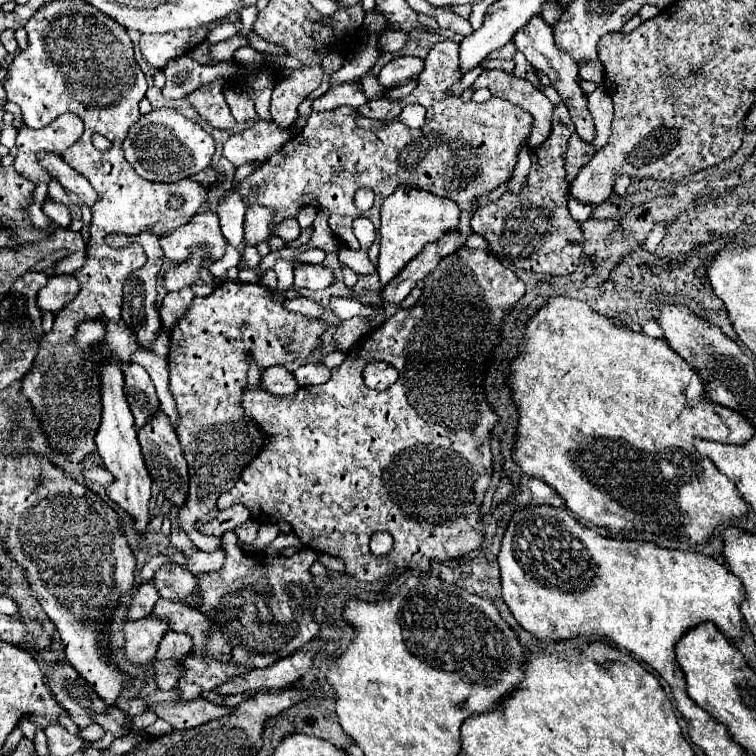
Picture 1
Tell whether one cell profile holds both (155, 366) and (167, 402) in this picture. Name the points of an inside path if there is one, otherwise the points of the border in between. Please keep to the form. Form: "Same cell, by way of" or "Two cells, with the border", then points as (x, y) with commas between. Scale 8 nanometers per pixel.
Same cell, by way of (162, 384)

